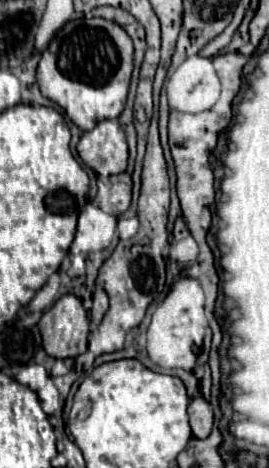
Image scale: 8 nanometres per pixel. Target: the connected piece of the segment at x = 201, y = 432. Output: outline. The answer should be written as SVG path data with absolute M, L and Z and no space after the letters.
M192 399L190 407L188 407L188 415L190 415L190 427L192 427L192 435L196 439L206 439L212 431L212 423L214 423L214 413L212 407L202 399Z

